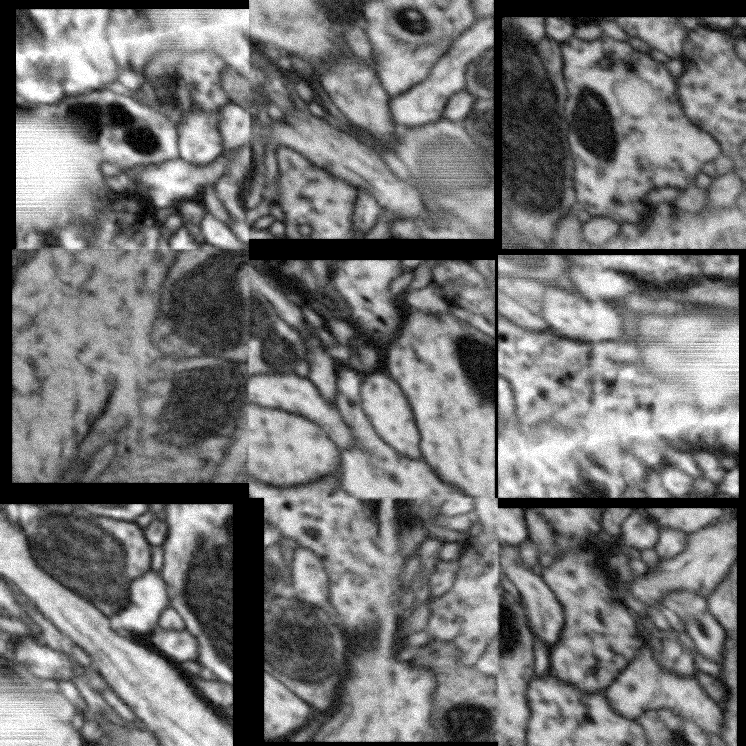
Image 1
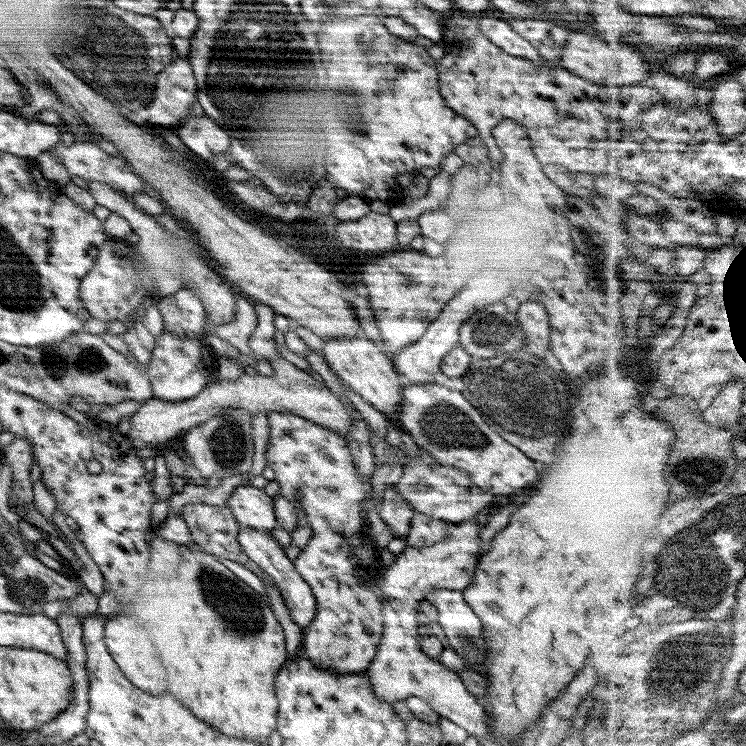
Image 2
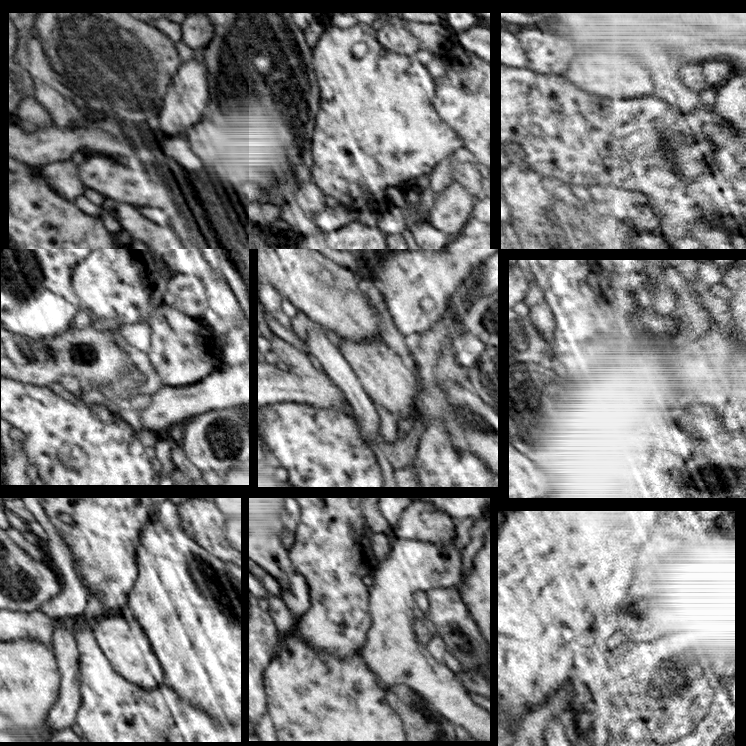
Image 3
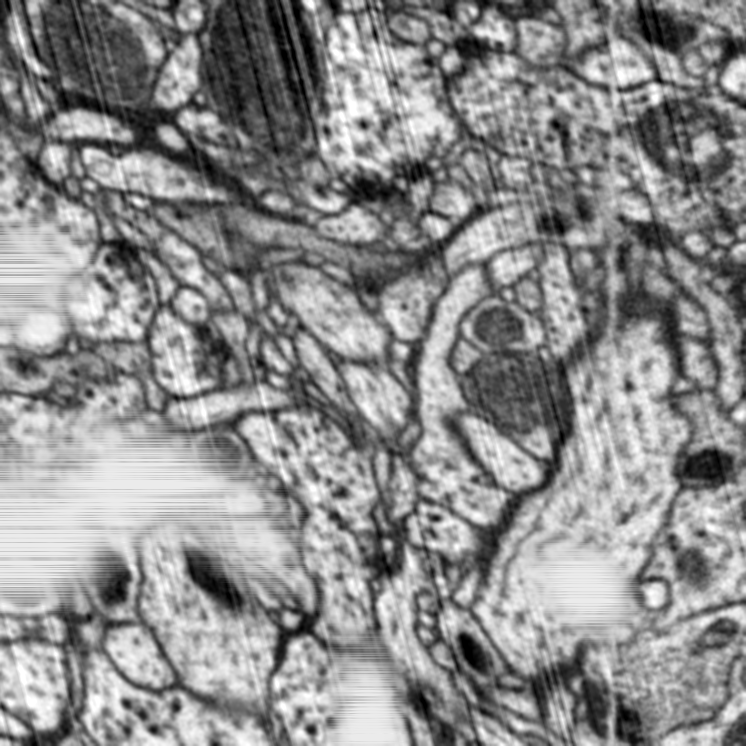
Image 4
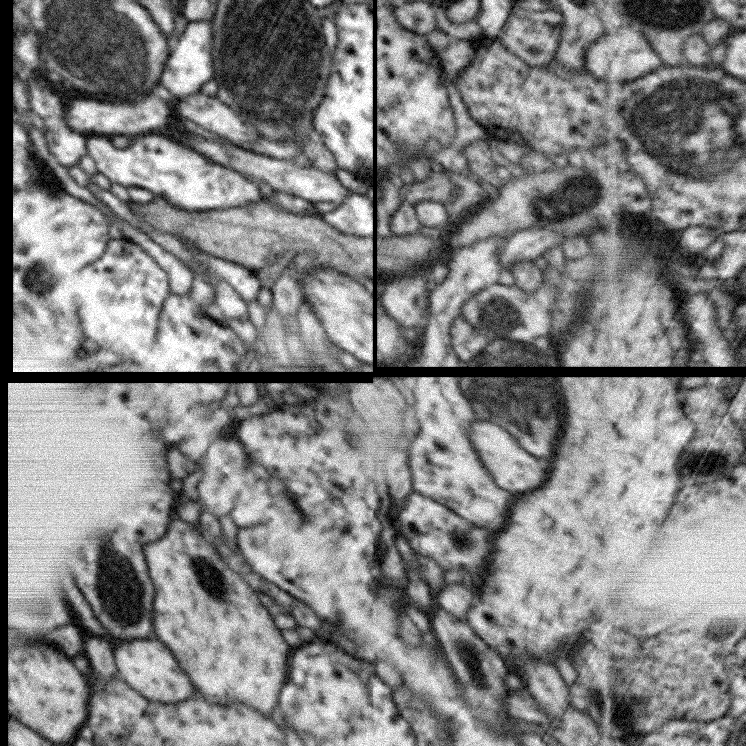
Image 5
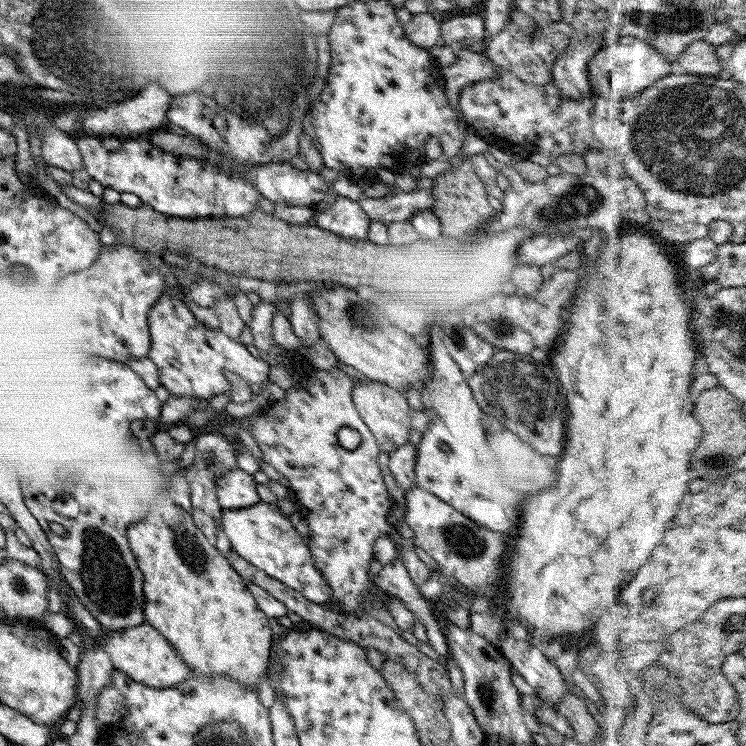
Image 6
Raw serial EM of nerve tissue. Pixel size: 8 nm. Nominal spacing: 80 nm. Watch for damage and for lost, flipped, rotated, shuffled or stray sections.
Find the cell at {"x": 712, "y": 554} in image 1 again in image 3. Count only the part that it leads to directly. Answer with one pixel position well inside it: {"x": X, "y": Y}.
{"x": 391, "y": 650}

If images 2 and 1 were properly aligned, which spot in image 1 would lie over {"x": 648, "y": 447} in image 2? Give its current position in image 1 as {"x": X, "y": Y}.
{"x": 422, "y": 690}

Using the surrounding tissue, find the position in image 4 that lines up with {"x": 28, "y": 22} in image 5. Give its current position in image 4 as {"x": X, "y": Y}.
{"x": 20, "y": 28}

